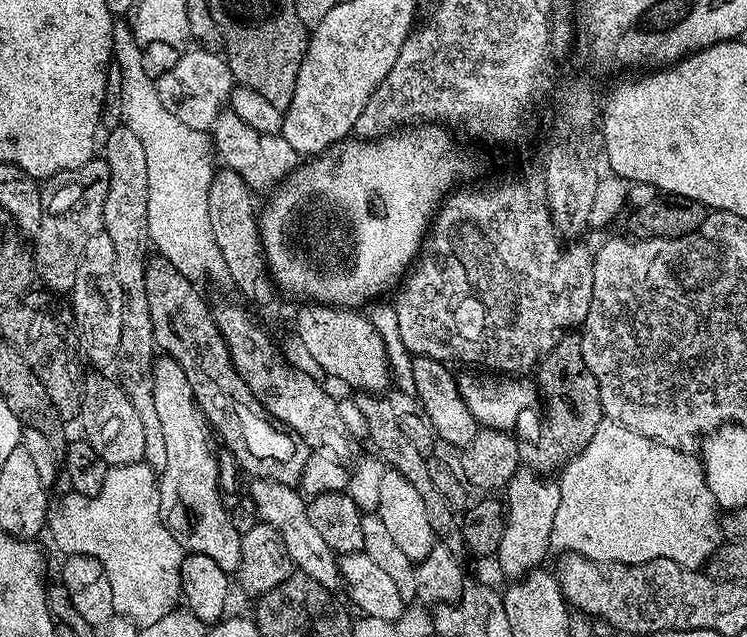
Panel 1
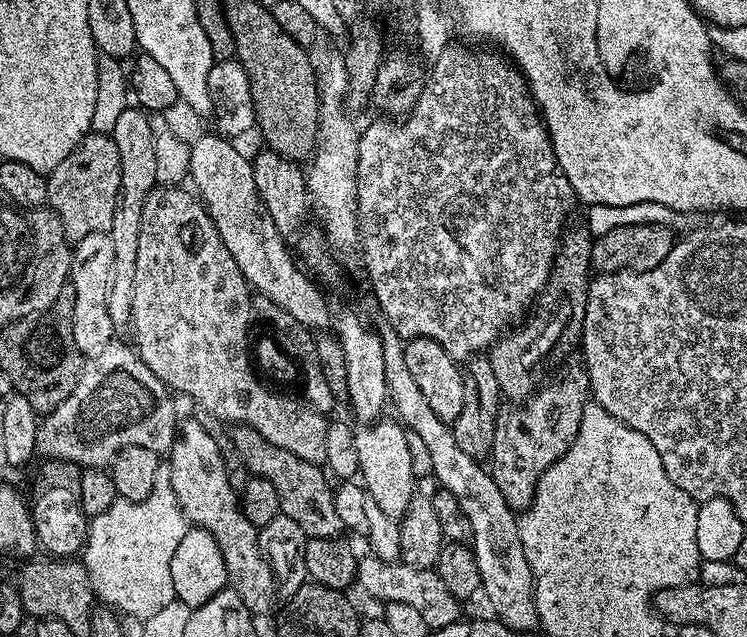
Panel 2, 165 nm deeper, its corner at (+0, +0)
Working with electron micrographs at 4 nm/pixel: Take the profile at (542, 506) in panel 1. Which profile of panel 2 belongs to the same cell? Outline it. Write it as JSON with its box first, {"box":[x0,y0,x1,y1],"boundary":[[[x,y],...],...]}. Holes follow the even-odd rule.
{"box":[490,366,589,510],"boundary":[[[584,366],[568,368],[557,380],[537,387],[523,402],[501,407],[498,422],[494,426],[494,442],[490,453],[490,471],[502,498],[513,510],[532,506],[536,487],[554,462],[558,462],[570,450],[578,430],[582,426],[582,414],[589,395],[588,369]]]}

